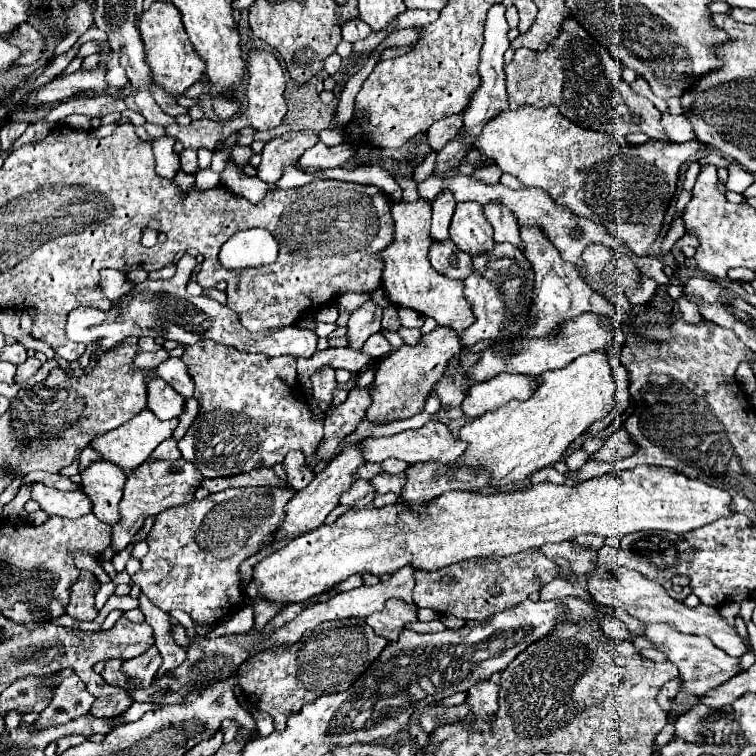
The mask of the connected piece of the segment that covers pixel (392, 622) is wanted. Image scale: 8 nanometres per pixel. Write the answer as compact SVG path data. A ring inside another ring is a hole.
M390 600L386 602L384 610L372 614L366 618L366 622L370 626L374 626L376 634L382 634L384 638L390 638L392 642L398 640L402 628L408 624L408 622L414 622L416 620L416 606L414 604L408 604L404 600Z

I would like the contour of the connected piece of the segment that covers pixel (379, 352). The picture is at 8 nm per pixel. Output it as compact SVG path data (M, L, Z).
M382 332L372 334L372 336L364 342L364 346L362 346L362 352L370 354L372 358L378 358L378 360L384 358L384 356L388 356L392 350L394 350L394 348L390 346L390 342L384 338Z

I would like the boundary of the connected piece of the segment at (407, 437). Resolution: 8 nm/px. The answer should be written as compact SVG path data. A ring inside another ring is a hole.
M428 422L426 426L422 426L418 430L404 430L390 438L366 438L360 442L360 450L362 450L366 462L382 462L386 458L398 458L408 464L430 462L430 460L446 464L446 462L454 462L456 458L460 458L464 454L466 442L458 442L458 438L454 434L450 434L446 424Z

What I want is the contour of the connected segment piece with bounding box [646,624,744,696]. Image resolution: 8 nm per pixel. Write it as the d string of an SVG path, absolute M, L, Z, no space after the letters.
M646 624L646 638L650 638L656 646L656 650L664 652L678 668L680 668L680 692L684 694L694 694L702 696L706 690L712 690L736 674L744 672L740 668L740 658L728 656L724 650L716 648L706 636L688 636L688 634L678 634L670 630L670 626L662 624Z

